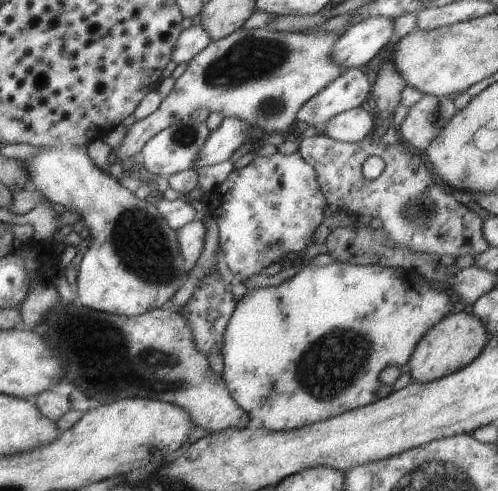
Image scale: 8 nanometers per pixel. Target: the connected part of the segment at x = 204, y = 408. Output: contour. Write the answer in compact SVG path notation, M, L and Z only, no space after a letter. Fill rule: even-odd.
M60 301L44 334L48 334L48 346L62 358L64 378L101 405L126 398L162 400L184 408L193 424L210 433L253 423L233 400L222 374L214 372L208 356L196 348L192 328L180 311L157 308L127 317Z

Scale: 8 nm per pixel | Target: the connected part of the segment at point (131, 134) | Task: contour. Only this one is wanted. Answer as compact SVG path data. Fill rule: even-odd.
M240 27L232 34L210 42L188 63L184 73L175 80L175 88L166 98L162 99L158 110L130 125L122 143L117 149L112 148L111 150L111 153L115 155L114 160L124 163L124 160L132 156L139 156L144 145L153 136L172 126L181 118L189 117L198 109L220 112L224 118L240 118L244 120L244 124L260 128L265 134L277 132L285 135L288 128L294 124L298 111L304 106L304 103L336 80L337 76L344 74L345 70L348 70L348 68L340 68L332 58L334 42L340 40L340 35L336 34L336 31L331 31L329 27L310 34L286 33L264 28L248 30L248 28Z

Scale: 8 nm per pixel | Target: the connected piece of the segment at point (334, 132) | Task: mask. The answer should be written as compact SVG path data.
M353 108L337 114L326 122L326 135L337 141L360 142L366 135L372 135L375 118L364 108Z

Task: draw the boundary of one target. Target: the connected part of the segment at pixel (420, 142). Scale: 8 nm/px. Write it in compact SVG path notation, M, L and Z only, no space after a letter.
M424 95L398 126L398 138L424 152L456 113L453 97Z

